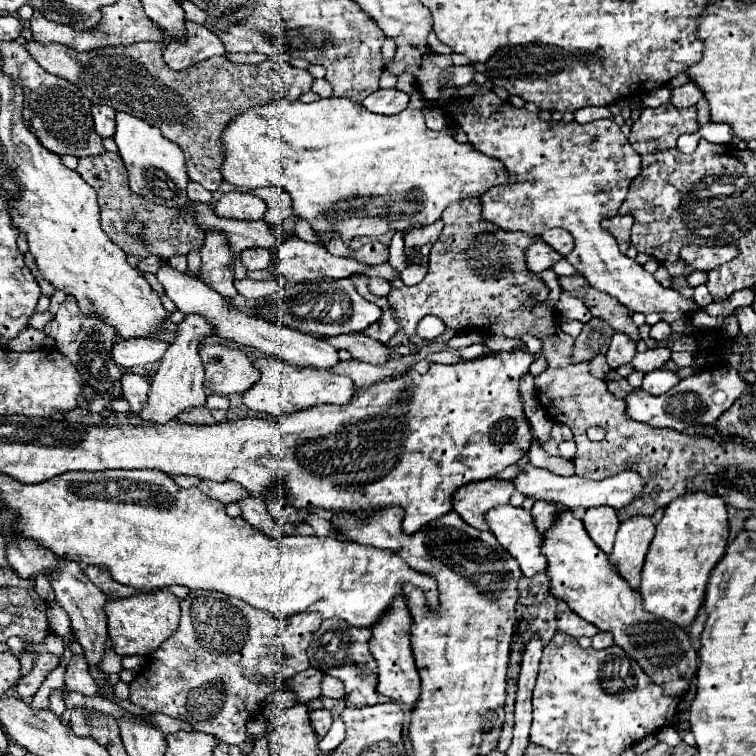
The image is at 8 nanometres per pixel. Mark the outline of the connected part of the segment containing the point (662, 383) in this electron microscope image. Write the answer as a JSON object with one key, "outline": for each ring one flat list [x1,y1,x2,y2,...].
{"outline":[[661,368,661,370,653,370,653,372,645,374,641,388,643,388,645,392,653,394,653,396,659,396,659,394,671,390,677,382,679,382,679,378,677,378,675,372]]}

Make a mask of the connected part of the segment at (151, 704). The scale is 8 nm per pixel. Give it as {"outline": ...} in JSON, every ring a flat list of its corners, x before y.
{"outline":[[205,590,189,592,189,596,181,600,179,628,169,640,163,642,163,646,145,658,145,664,129,684,129,700,147,712,161,712,171,718,185,720,197,732,205,732,221,742,235,744,249,754,253,750,253,740,245,730,247,720,257,716,265,696,275,692,275,688,271,688,275,678,291,678,293,674,309,668,307,646,321,622,323,618,319,614,295,614,287,620,277,620,267,612,247,606,239,598]]}

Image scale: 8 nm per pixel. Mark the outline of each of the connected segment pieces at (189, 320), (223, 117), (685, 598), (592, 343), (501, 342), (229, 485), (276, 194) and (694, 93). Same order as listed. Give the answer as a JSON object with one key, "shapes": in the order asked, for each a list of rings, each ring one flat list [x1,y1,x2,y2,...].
{"shapes":[[[197,314,185,316,185,320,179,324,175,332,175,342,167,348,167,352,159,360,159,370,153,376,147,404,139,412,141,420,151,424,167,424,169,420,175,420,181,412,205,406,207,394,203,386,203,362,197,350,199,350,199,342,211,334,213,334,213,328,205,318,199,318]],[[35,40,25,42,27,52,31,54,31,58,39,66,43,66,47,72,61,76,61,78,69,80,71,84,75,84,93,104,113,106,115,110,129,112,131,116,137,116,137,118,149,122,151,126,157,126,167,140,175,142,183,150,189,180,205,186,211,192,217,192,219,184,223,182,223,176,219,170,221,160,223,160,221,150,219,150,219,142,221,142,221,134,227,128,229,120,233,120,237,114,241,114,243,110,247,110,251,106,263,106,263,104,269,104,277,98,297,100,301,94,311,90,313,76,307,70,293,68,291,64,285,64,285,62,265,60,265,62,253,66,253,64,233,64,225,56,207,58,187,70,175,72,163,62,163,46,165,46,163,42,139,42,139,44,129,44,129,46,109,46,109,48,95,48,89,52,75,52,73,48,67,48,65,44,53,42,53,44,45,46]],[[685,492,683,496,675,498,665,508,661,522,657,524,655,538,643,564,639,588,643,608,681,628,691,626,703,604,709,574,725,552,727,536,729,518,723,498,705,492]],[[591,318,589,322,583,324,583,332,575,338,573,360,587,362,587,360,595,358,597,354,605,354,613,334,615,334,615,330,611,330,611,326,605,320]],[[493,335,484,339,484,344,491,351,511,351,516,347,521,346,521,341,513,338]],[[201,480,199,490,203,490,209,498,219,500,223,504,231,504,231,502,241,502,249,496,249,492,239,486,237,482,211,482,211,480]],[[263,188,263,190,253,190,259,198,265,200,267,204,267,212,265,212,265,222,271,224,273,228,279,228,289,216,293,216,293,208,291,208,291,196,287,194,287,190,279,190,279,188]],[[687,82,687,84,671,90,671,100,669,102,675,108,689,108,689,106,695,106,701,98,703,98,703,92,695,84]]]}

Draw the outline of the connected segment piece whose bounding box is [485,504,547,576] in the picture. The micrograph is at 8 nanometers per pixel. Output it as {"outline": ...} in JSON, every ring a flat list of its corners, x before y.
{"outline":[[503,504,491,508,485,520,499,544,519,562,523,576,535,576,547,568,547,558,541,552,543,538,535,530,527,510]]}

